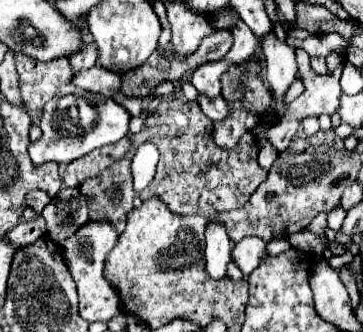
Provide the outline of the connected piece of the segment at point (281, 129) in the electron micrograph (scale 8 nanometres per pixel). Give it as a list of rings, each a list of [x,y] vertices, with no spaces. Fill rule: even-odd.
[[[297,49],[297,65],[299,65],[299,73],[303,77],[303,83],[305,83],[305,91],[287,105],[287,111],[285,115],[279,119],[279,125],[275,125],[273,129],[267,131],[267,139],[277,147],[277,151],[281,153],[283,149],[287,149],[287,145],[291,143],[293,135],[297,133],[301,121],[305,117],[319,117],[323,113],[327,115],[333,115],[337,105],[339,105],[339,93],[341,93],[341,87],[339,87],[339,73],[341,73],[341,67],[337,67],[331,75],[317,75],[311,65],[309,65],[309,55],[303,51],[303,49]]]

